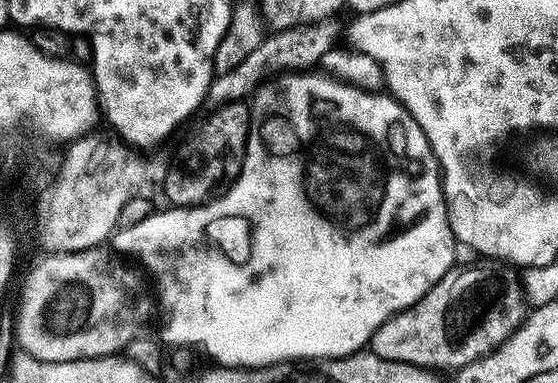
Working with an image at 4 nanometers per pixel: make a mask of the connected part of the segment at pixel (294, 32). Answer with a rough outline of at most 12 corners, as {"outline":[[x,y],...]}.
{"outline":[[336,18],[266,34],[231,73],[214,74],[216,109],[248,100],[334,50]]}

